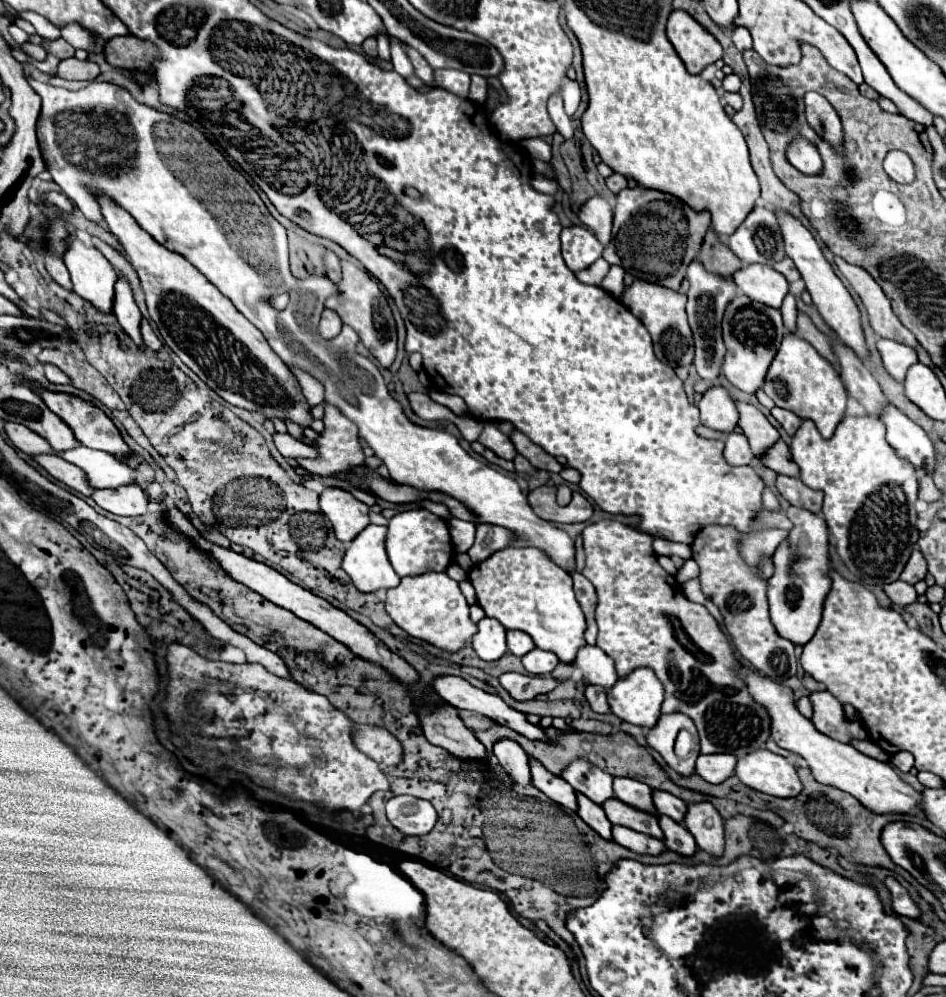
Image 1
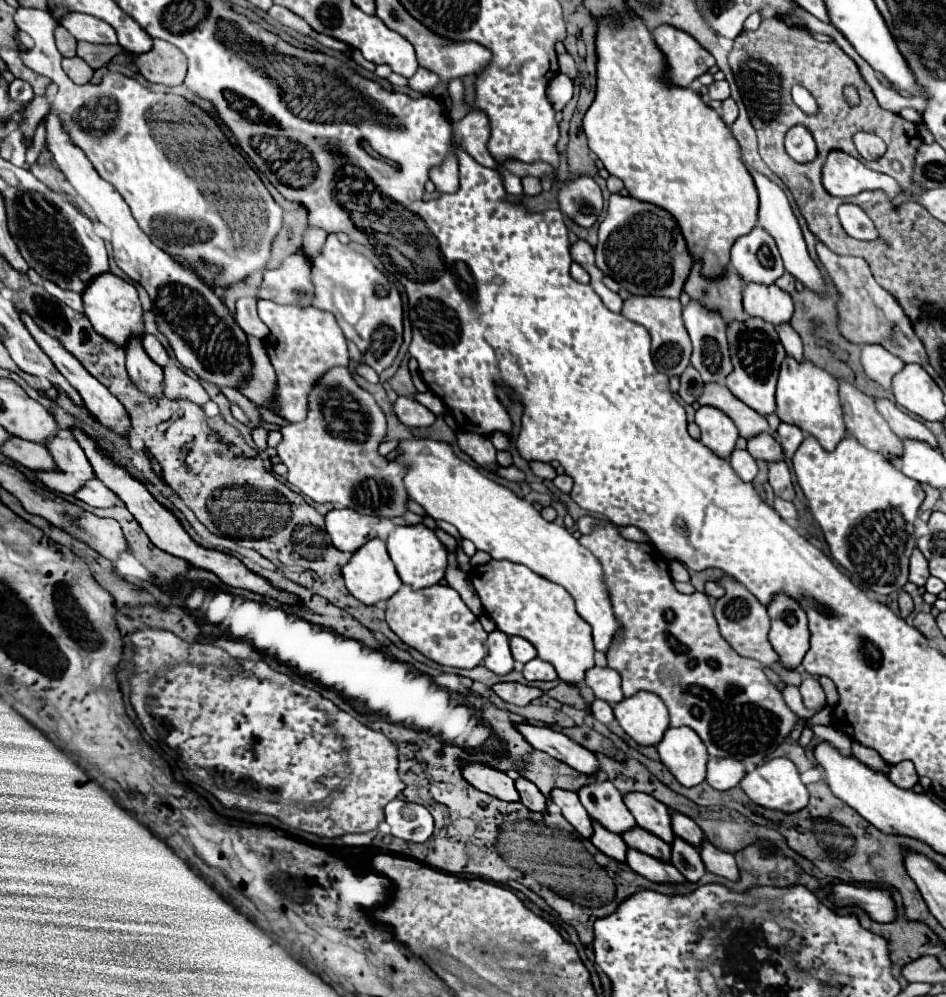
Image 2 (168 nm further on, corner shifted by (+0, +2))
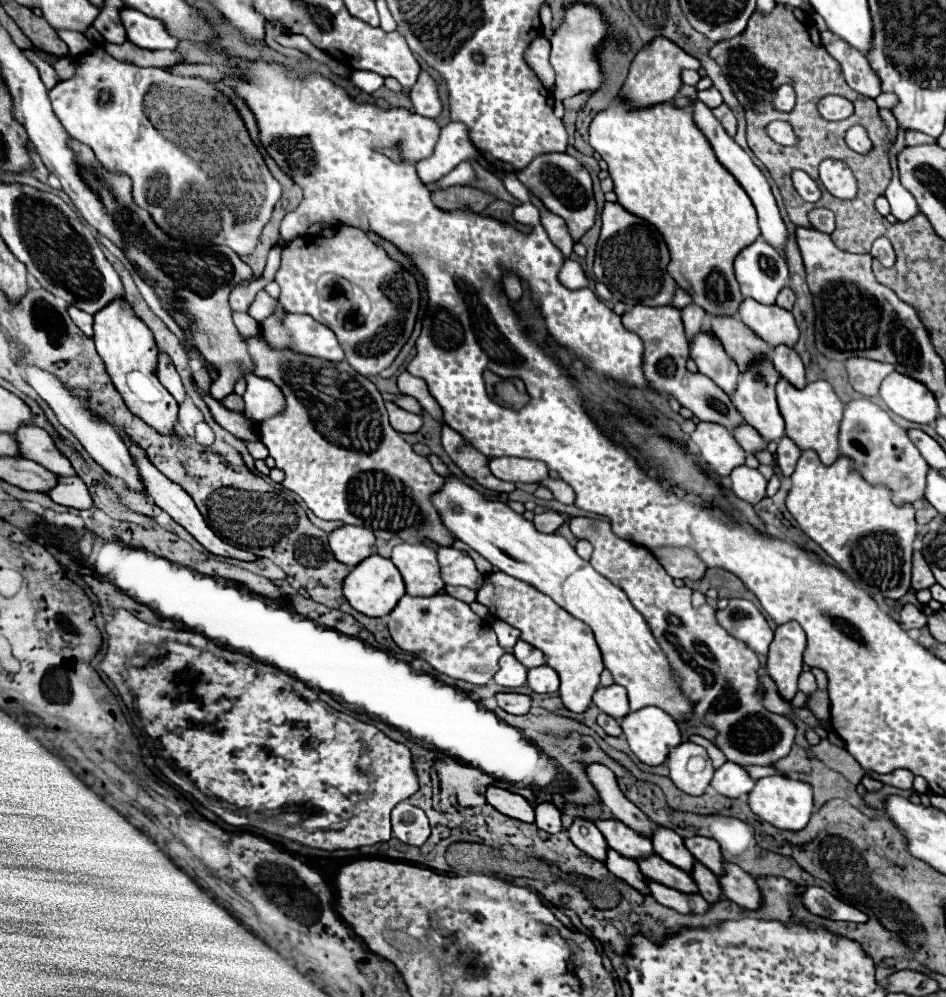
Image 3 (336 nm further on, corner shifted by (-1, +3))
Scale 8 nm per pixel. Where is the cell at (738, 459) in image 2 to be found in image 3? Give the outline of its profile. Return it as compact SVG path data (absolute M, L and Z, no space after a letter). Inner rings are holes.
M739 466L731 474L733 494L753 506L765 498L765 488L767 488L767 480L753 468Z

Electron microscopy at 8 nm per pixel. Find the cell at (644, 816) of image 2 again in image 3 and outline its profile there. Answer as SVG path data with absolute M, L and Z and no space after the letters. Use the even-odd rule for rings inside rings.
M657 828L657 836L653 836L653 848L655 848L655 854L661 856L665 862L691 874L695 860L693 860L693 854L685 848L681 836L677 836L675 832L669 832L667 828Z

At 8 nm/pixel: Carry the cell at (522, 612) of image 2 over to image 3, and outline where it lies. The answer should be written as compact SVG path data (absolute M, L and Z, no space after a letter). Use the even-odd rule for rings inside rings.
M503 572L489 574L485 578L483 588L477 592L477 602L487 606L493 616L517 628L521 632L521 640L545 654L547 664L561 678L559 696L567 710L581 714L591 706L591 698L599 688L599 676L605 670L605 664L593 632L587 624L581 624L577 618L569 616L563 608L553 604L549 596L537 592L535 588L529 588L529 584L521 584L519 580L505 576Z

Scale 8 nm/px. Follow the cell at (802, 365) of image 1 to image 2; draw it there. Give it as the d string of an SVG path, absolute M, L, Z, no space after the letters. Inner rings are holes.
M790 355L784 357L776 387L776 413L782 421L794 423L804 433L814 435L826 451L832 451L838 445L838 441L846 435L842 405L838 399L838 381L828 371L816 367L808 359L796 361Z

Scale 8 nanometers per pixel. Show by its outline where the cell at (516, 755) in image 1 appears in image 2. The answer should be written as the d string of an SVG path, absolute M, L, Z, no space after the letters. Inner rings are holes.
M518 777L516 779L516 789L520 793L520 801L530 809L530 811L544 811L546 809L546 797L540 793L540 789L524 779L524 777Z

